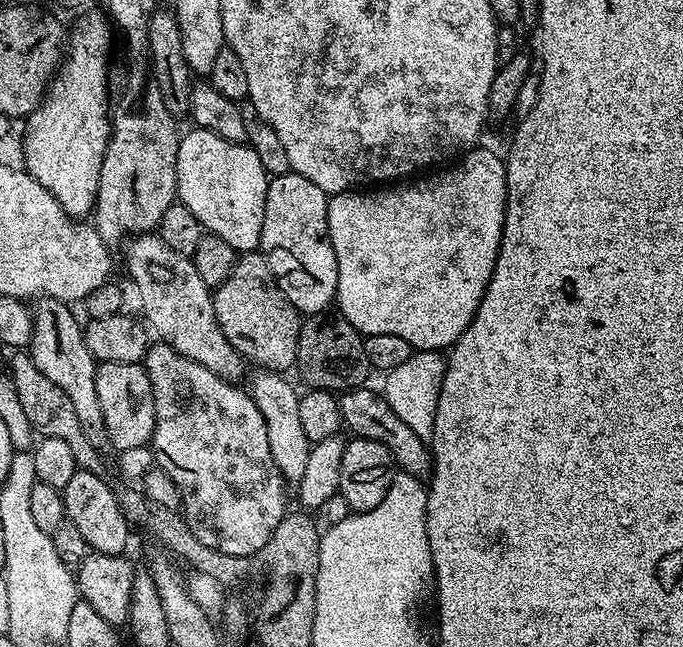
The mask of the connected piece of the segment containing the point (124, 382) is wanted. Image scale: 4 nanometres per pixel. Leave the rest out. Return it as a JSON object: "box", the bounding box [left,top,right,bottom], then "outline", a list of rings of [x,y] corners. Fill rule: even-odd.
{"box":[96,362,156,453],"outline":[[[100,362],[96,366],[96,389],[98,402],[102,406],[104,429],[108,432],[107,443],[116,447],[117,453],[134,450],[134,446],[145,446],[151,441],[156,425],[156,403],[154,390],[150,386],[150,378],[146,374],[143,363],[127,364],[126,362]]]}

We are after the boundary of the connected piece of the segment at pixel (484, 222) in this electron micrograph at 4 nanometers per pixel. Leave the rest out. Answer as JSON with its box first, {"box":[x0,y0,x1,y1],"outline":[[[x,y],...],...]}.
{"box":[328,146,508,352],"outline":[[[483,146],[463,153],[456,163],[448,166],[453,168],[428,174],[433,176],[375,190],[337,192],[329,199],[328,229],[338,258],[335,303],[340,304],[339,315],[357,328],[361,336],[398,334],[417,352],[440,352],[451,349],[466,326],[470,326],[494,274],[502,242],[508,183],[505,161]]]}

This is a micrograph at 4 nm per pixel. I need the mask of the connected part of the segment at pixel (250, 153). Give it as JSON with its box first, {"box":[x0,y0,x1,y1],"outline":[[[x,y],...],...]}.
{"box":[176,127,270,254],"outline":[[[193,127],[191,131],[185,131],[181,135],[178,146],[176,195],[179,203],[187,206],[190,214],[198,218],[201,228],[222,238],[222,242],[230,242],[230,246],[238,254],[257,251],[262,238],[262,218],[270,179],[268,171],[264,169],[262,162],[258,162],[258,154],[254,154],[254,150],[247,143],[226,142],[226,138],[218,138],[218,134],[208,128]]]}

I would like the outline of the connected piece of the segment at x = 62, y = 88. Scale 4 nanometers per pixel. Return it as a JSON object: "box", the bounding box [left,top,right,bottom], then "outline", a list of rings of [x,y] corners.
{"box":[23,10,114,218],"outline":[[[95,10],[84,16],[73,28],[66,44],[66,55],[58,69],[58,75],[50,91],[36,108],[26,117],[28,124],[24,128],[24,164],[23,167],[42,186],[54,194],[61,206],[73,218],[84,218],[96,206],[98,174],[102,174],[102,158],[106,154],[108,138],[112,134],[110,123],[110,96],[108,100],[108,55],[112,52],[114,29],[106,19],[105,13]]]}

